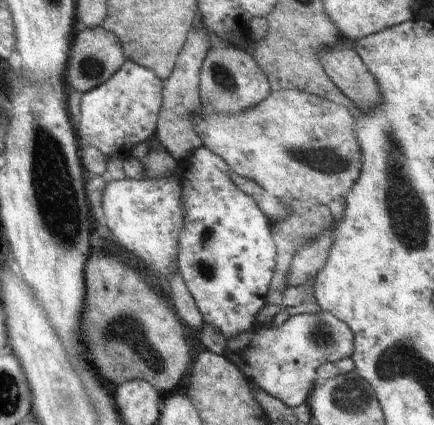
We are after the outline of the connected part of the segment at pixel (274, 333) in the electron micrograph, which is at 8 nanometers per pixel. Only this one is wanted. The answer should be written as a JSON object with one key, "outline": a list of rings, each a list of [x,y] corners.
{"outline":[[[320,309],[302,315],[289,316],[280,327],[257,325],[243,335],[226,343],[225,356],[234,363],[252,384],[256,384],[270,396],[281,400],[291,409],[307,402],[310,391],[317,384],[317,368],[321,364],[336,364],[336,361],[350,359],[354,352],[354,335],[350,327],[331,312]]]}

